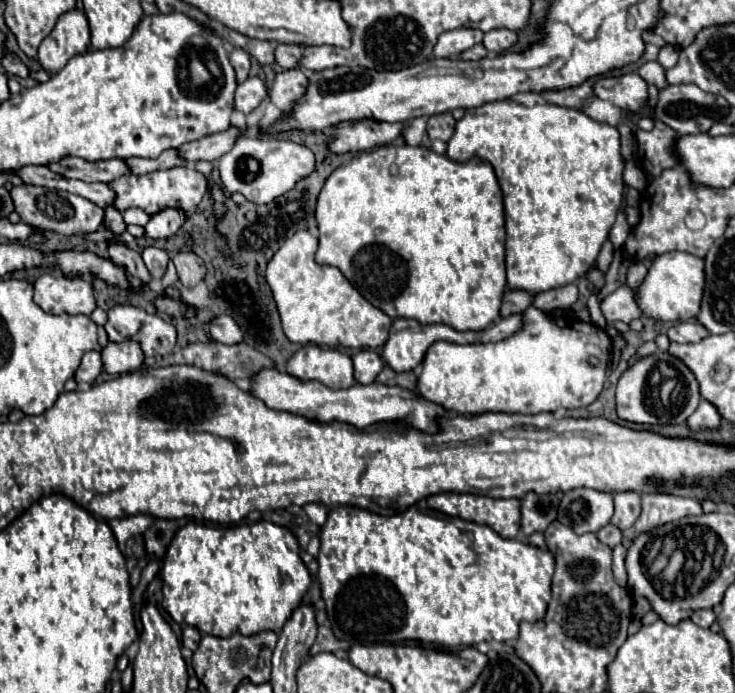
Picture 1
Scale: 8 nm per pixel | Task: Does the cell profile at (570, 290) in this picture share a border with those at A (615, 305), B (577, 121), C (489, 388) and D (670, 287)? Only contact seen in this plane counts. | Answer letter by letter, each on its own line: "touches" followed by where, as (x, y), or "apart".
A: apart
B: touches (556, 286)
C: touches (541, 310)
D: apart

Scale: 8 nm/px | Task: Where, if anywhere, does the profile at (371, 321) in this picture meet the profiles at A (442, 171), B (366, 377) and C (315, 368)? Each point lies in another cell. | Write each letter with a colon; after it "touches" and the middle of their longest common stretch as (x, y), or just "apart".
A: touches (349, 282)
B: touches (365, 347)
C: touches (319, 346)

